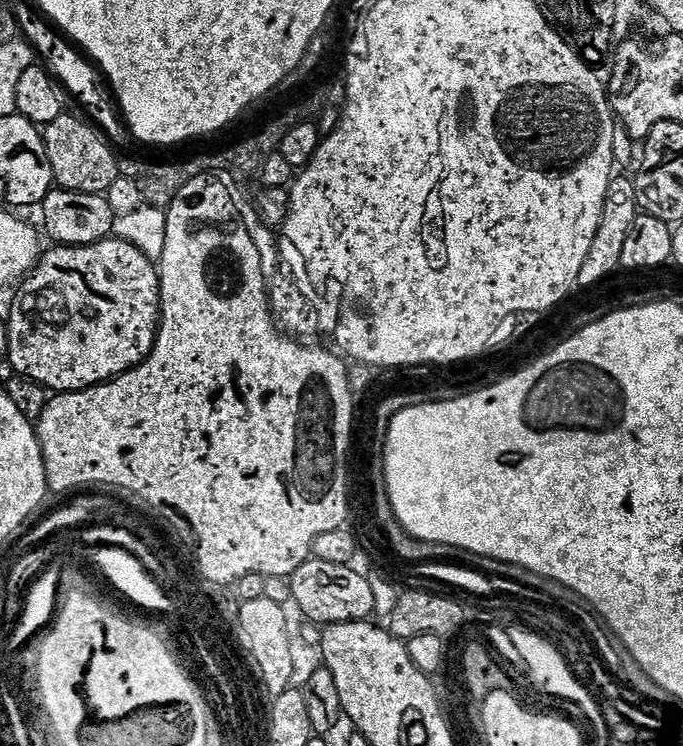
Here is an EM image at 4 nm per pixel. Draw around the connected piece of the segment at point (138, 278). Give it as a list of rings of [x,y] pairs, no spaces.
[[[115,238],[90,245],[50,248],[41,255],[31,275],[19,285],[20,293],[12,304],[12,316],[7,317],[10,334],[7,363],[13,364],[17,373],[56,394],[81,392],[138,367],[156,344],[160,322],[157,265],[130,242]]]

